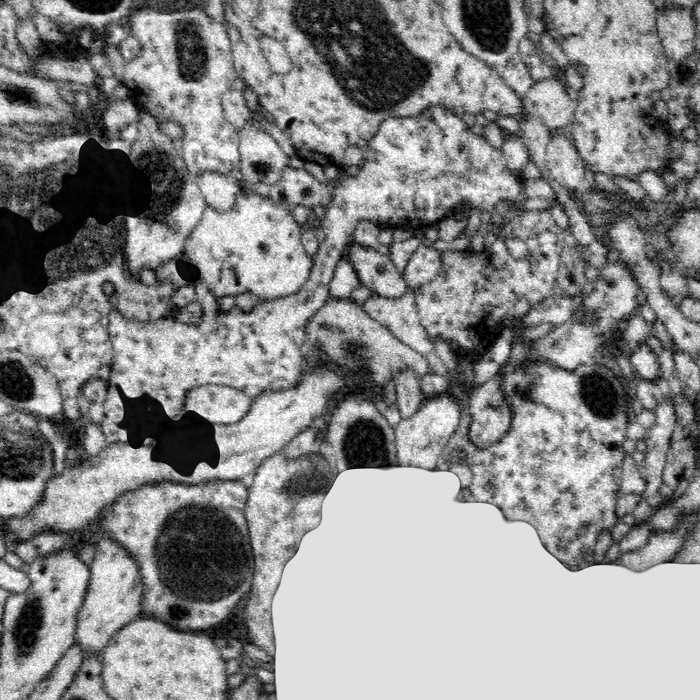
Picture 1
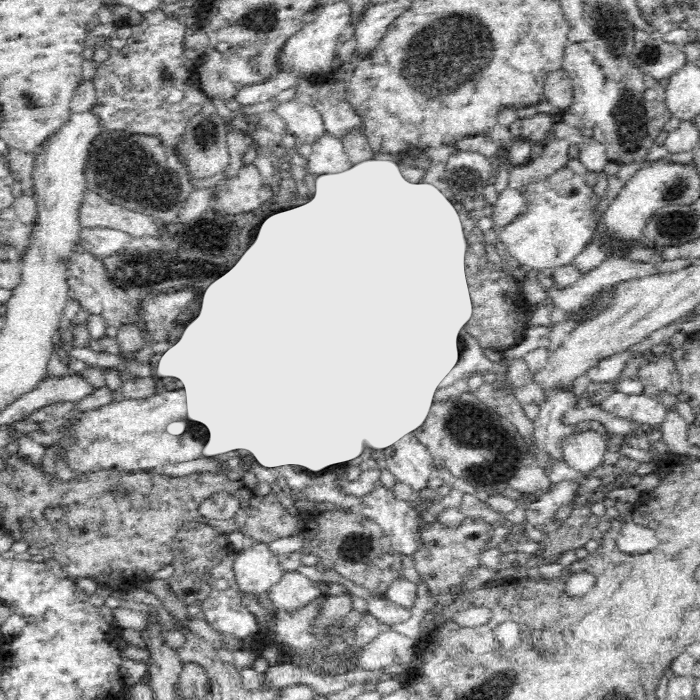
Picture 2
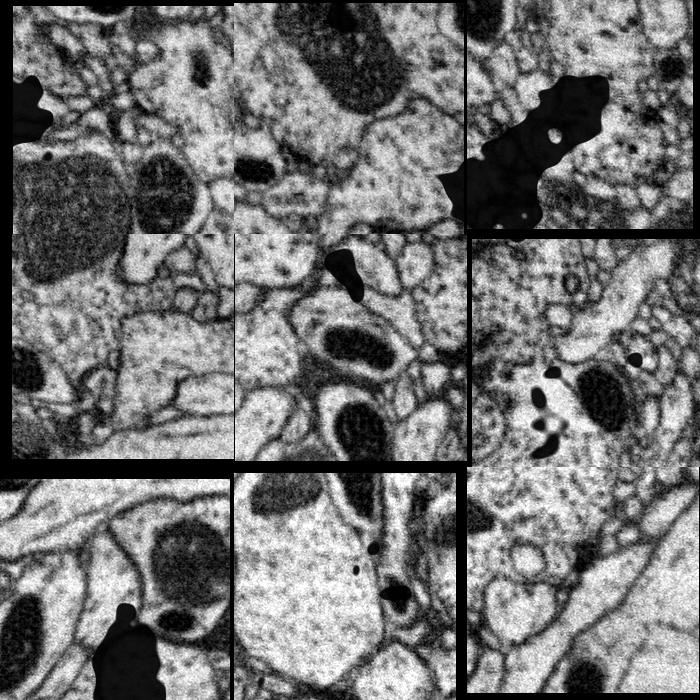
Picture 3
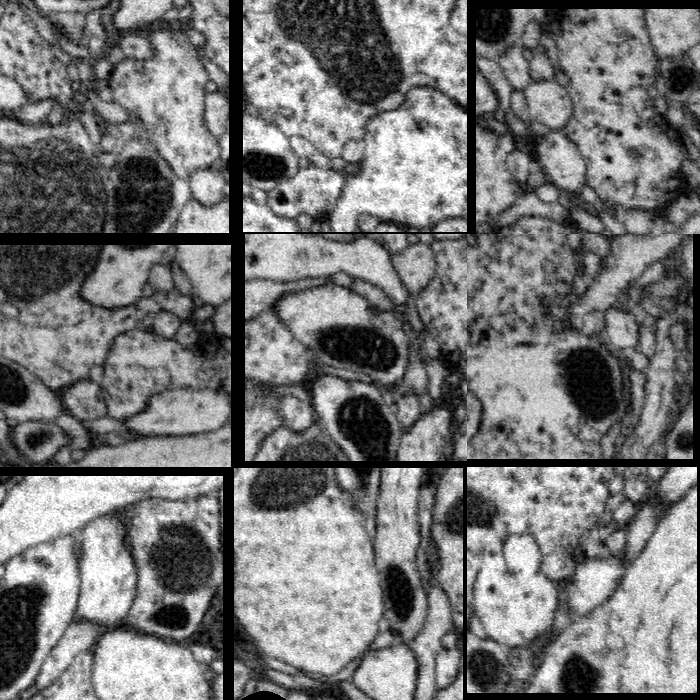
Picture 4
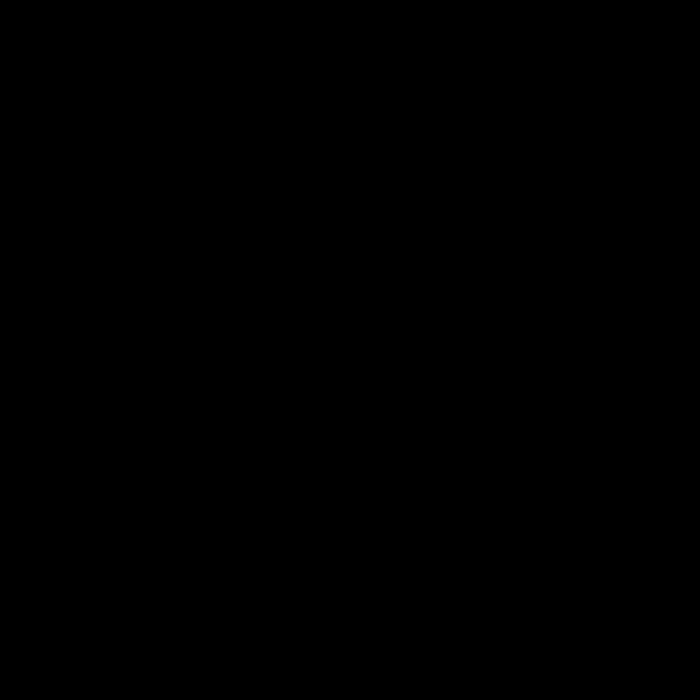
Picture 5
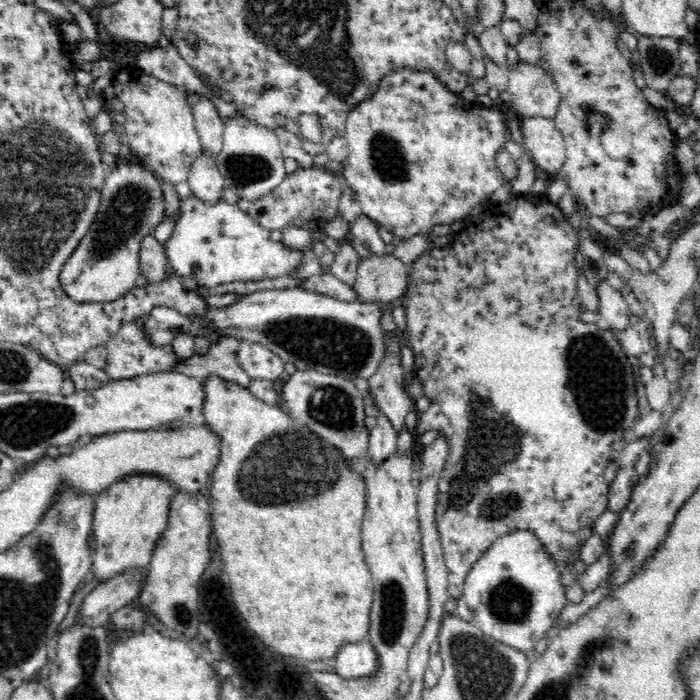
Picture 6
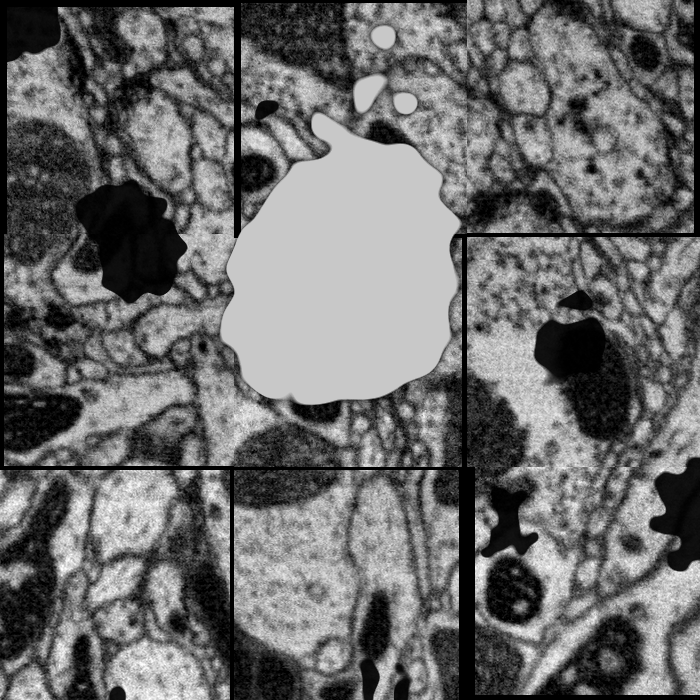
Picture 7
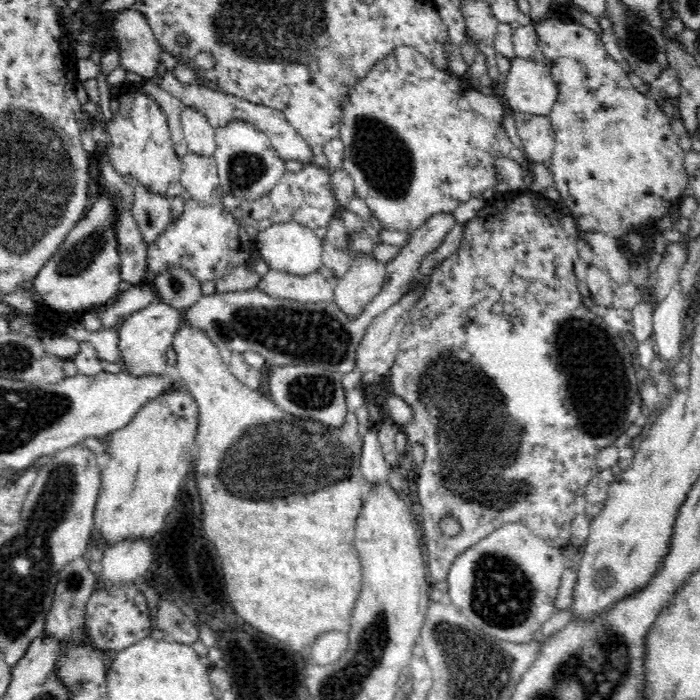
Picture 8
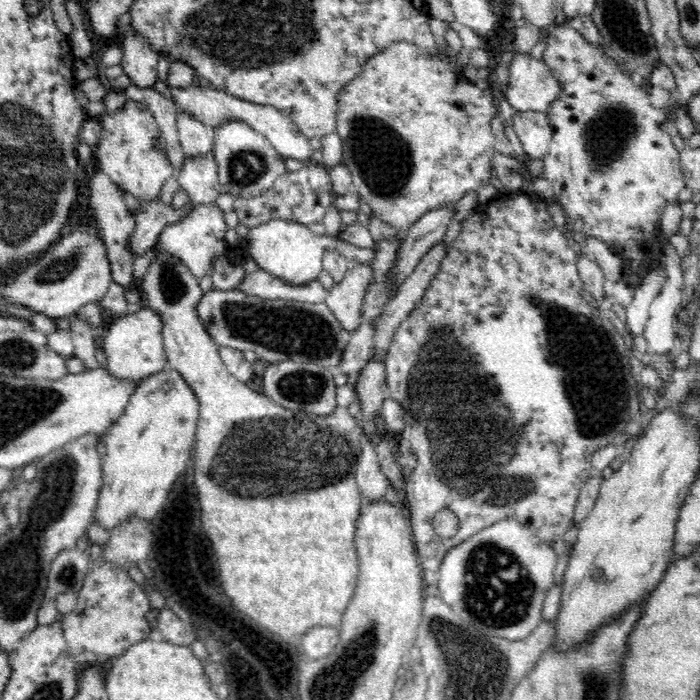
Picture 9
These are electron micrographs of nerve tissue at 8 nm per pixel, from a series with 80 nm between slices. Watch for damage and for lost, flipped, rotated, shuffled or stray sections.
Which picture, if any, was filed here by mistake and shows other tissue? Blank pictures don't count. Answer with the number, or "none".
2

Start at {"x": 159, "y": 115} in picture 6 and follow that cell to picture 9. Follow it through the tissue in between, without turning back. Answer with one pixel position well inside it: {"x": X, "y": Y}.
{"x": 126, "y": 152}

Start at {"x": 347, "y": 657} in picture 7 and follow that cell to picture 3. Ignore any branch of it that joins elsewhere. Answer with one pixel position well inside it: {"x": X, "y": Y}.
{"x": 395, "y": 682}

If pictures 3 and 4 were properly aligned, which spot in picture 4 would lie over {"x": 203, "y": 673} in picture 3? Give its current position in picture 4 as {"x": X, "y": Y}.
{"x": 196, "y": 670}

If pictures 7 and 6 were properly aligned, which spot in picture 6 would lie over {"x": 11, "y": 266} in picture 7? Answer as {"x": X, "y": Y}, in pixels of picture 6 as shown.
{"x": 7, "y": 267}

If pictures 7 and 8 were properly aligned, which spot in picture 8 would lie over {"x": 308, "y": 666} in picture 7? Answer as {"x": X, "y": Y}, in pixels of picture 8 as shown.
{"x": 316, "y": 663}

